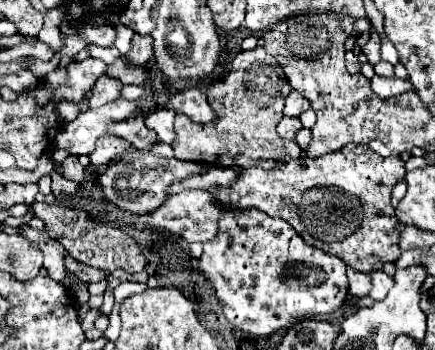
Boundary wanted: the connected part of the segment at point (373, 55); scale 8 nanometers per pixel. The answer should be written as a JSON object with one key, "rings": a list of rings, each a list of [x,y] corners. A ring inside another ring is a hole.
{"rings":[[[369,23],[369,43],[365,43],[363,47],[361,47],[361,53],[367,57],[367,61],[371,63],[371,65],[377,65],[379,61],[381,61],[381,37],[379,37],[379,33],[375,31],[375,27],[373,27],[373,23]]]}

